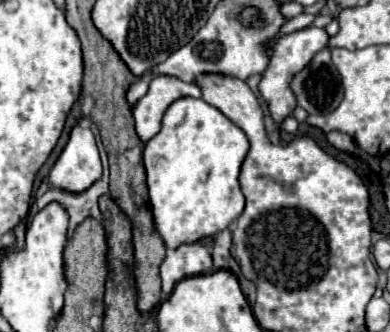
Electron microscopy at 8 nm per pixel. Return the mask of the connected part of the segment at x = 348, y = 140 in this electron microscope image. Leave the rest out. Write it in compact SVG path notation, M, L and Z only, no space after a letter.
M331 131L326 137L328 142L339 151L353 153L356 148L354 139L346 133Z

